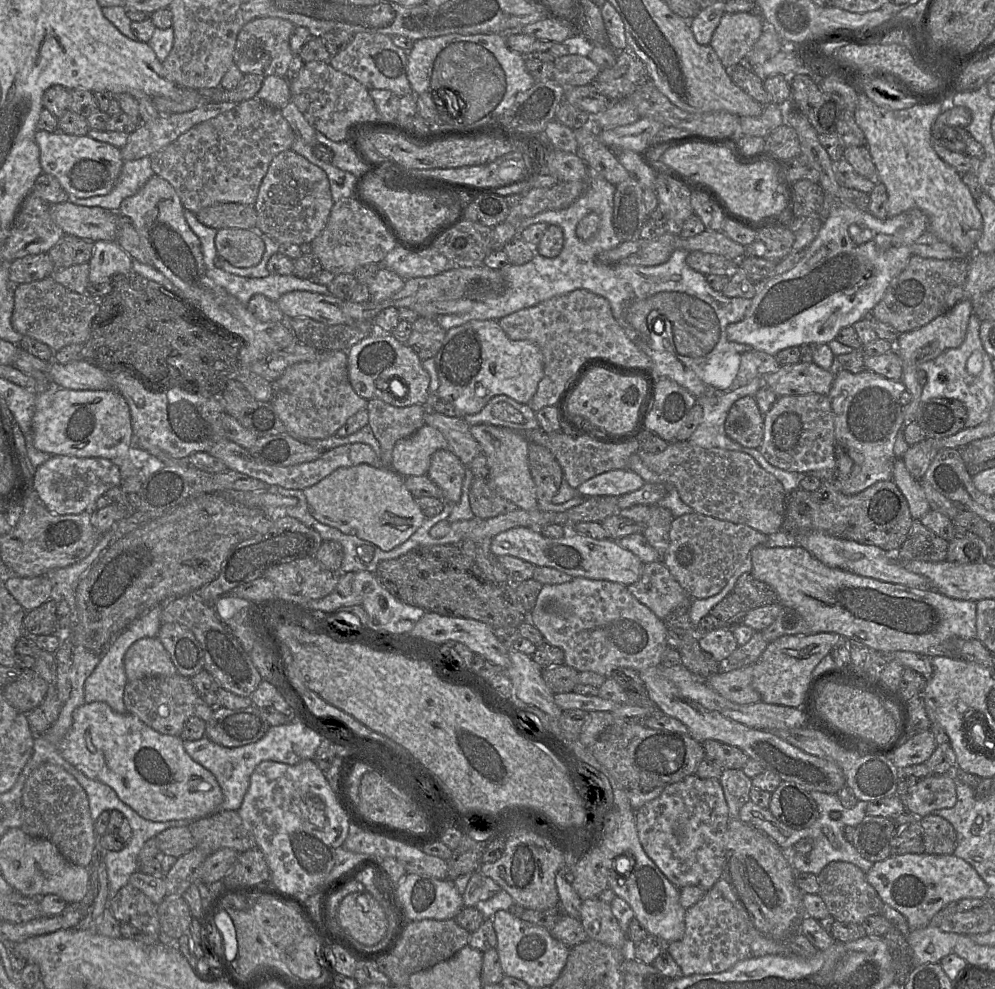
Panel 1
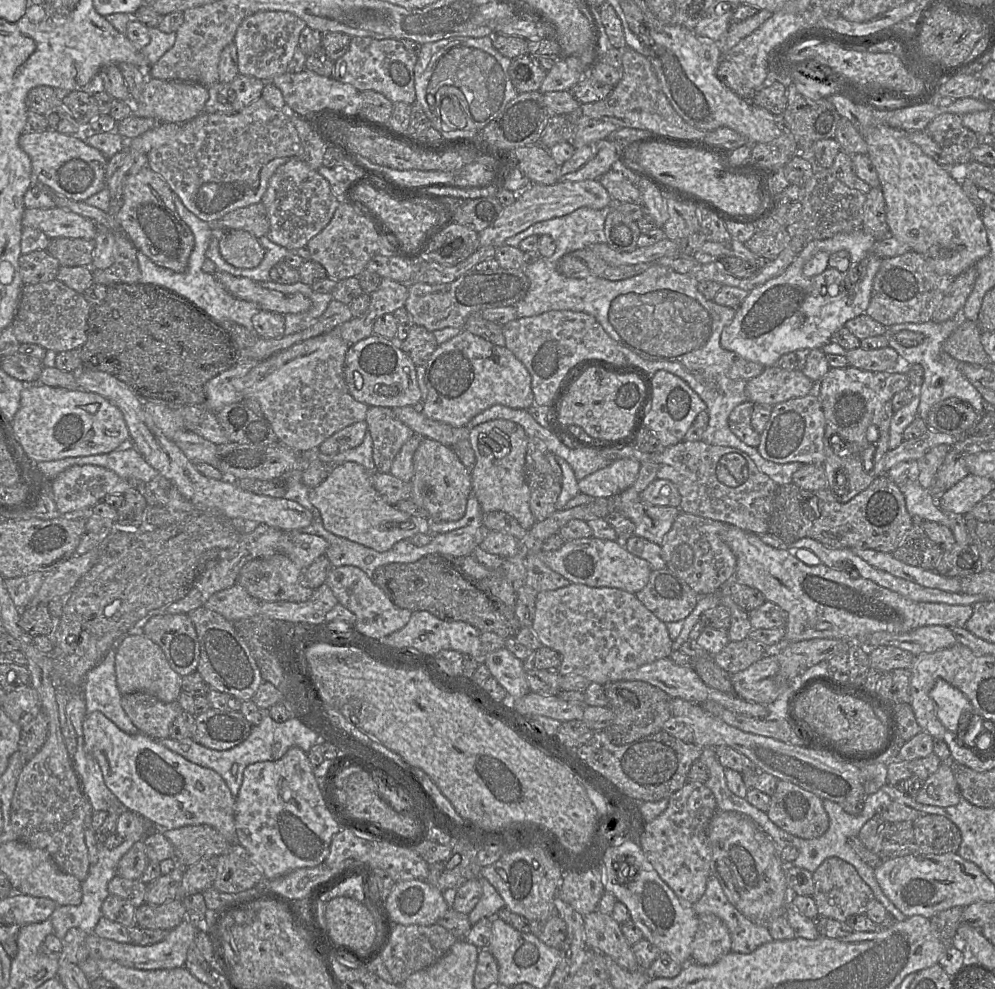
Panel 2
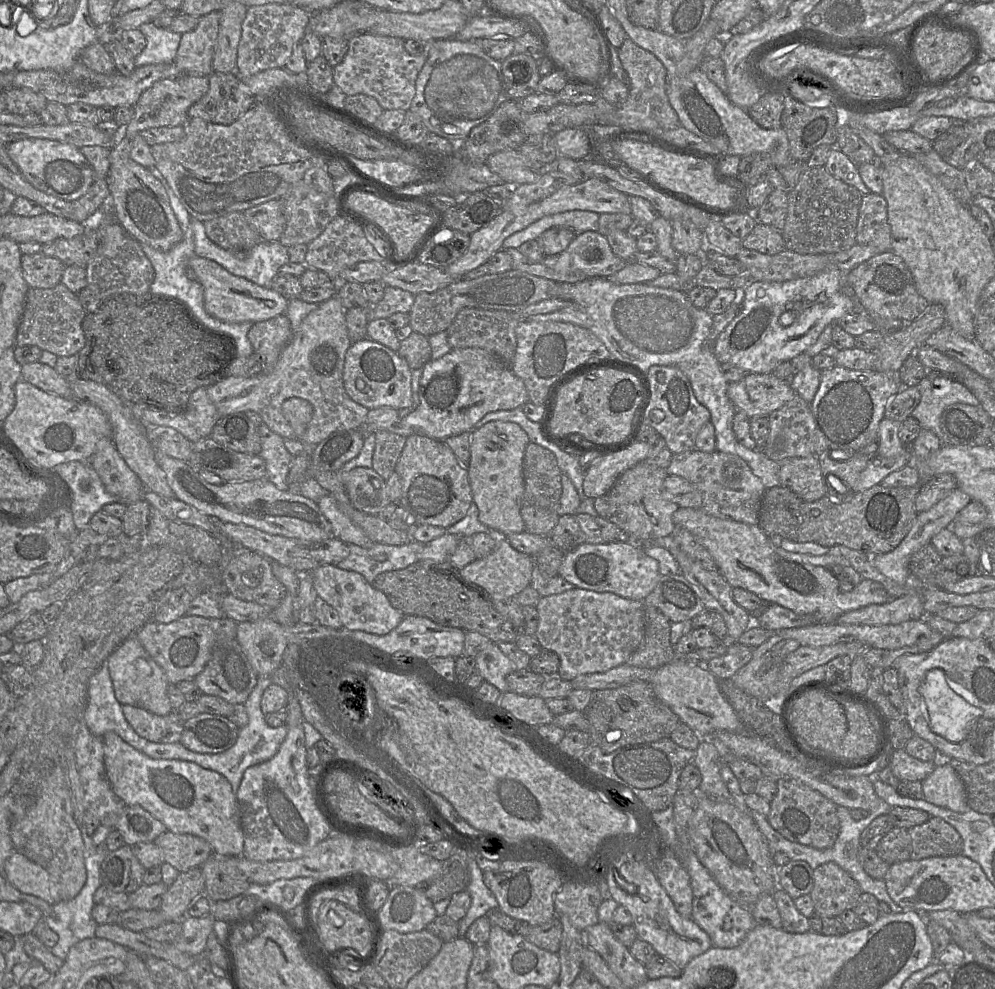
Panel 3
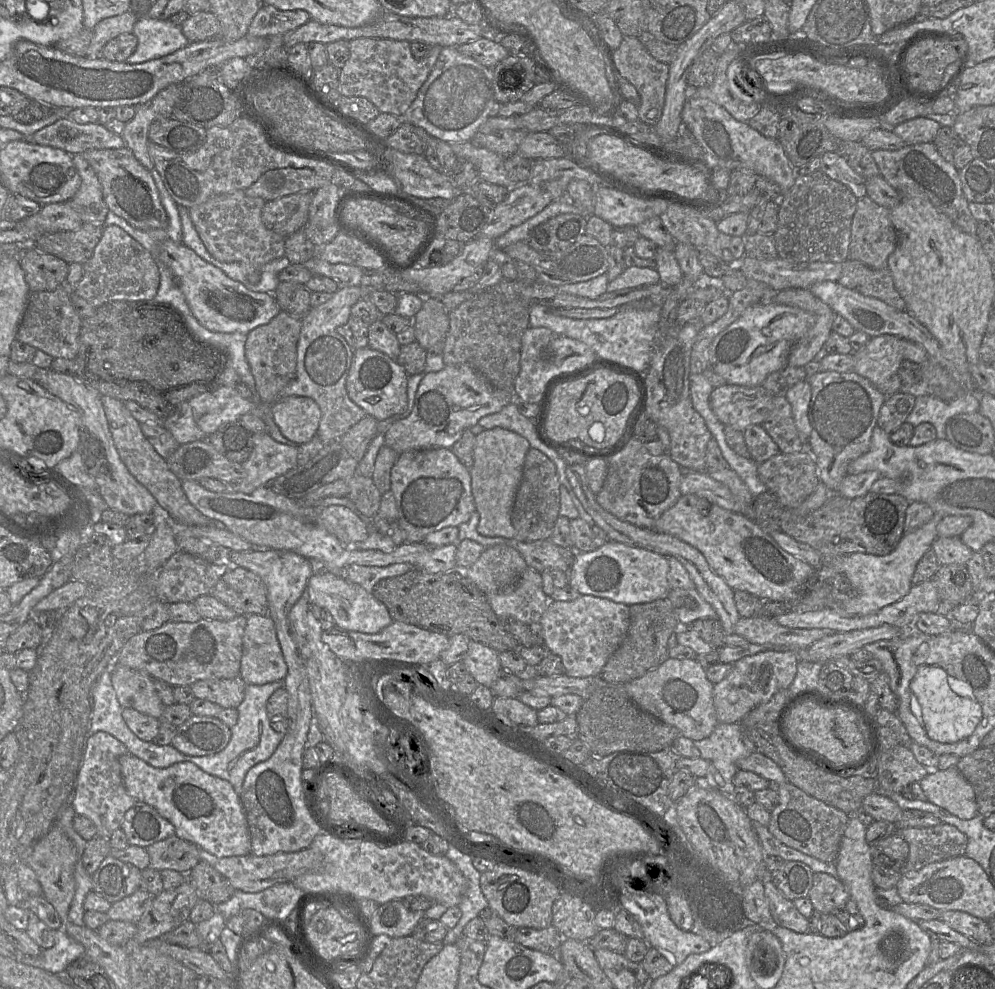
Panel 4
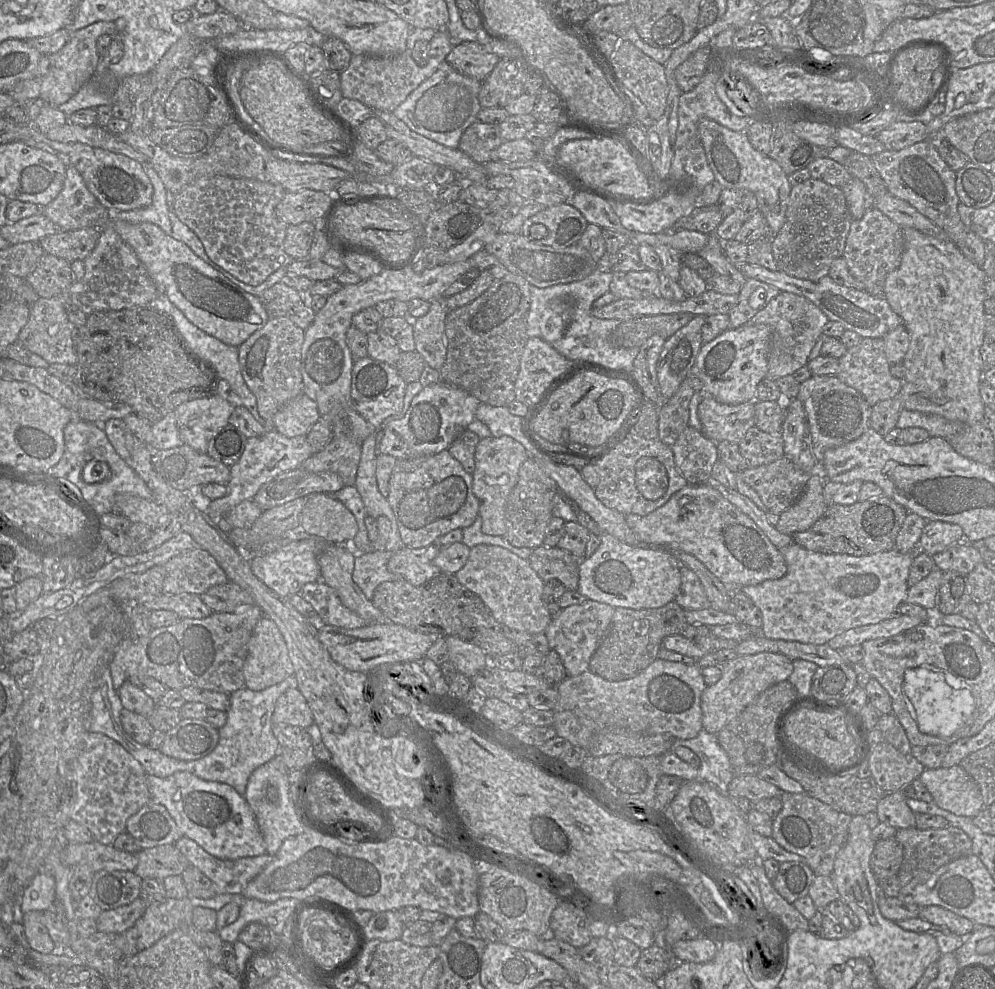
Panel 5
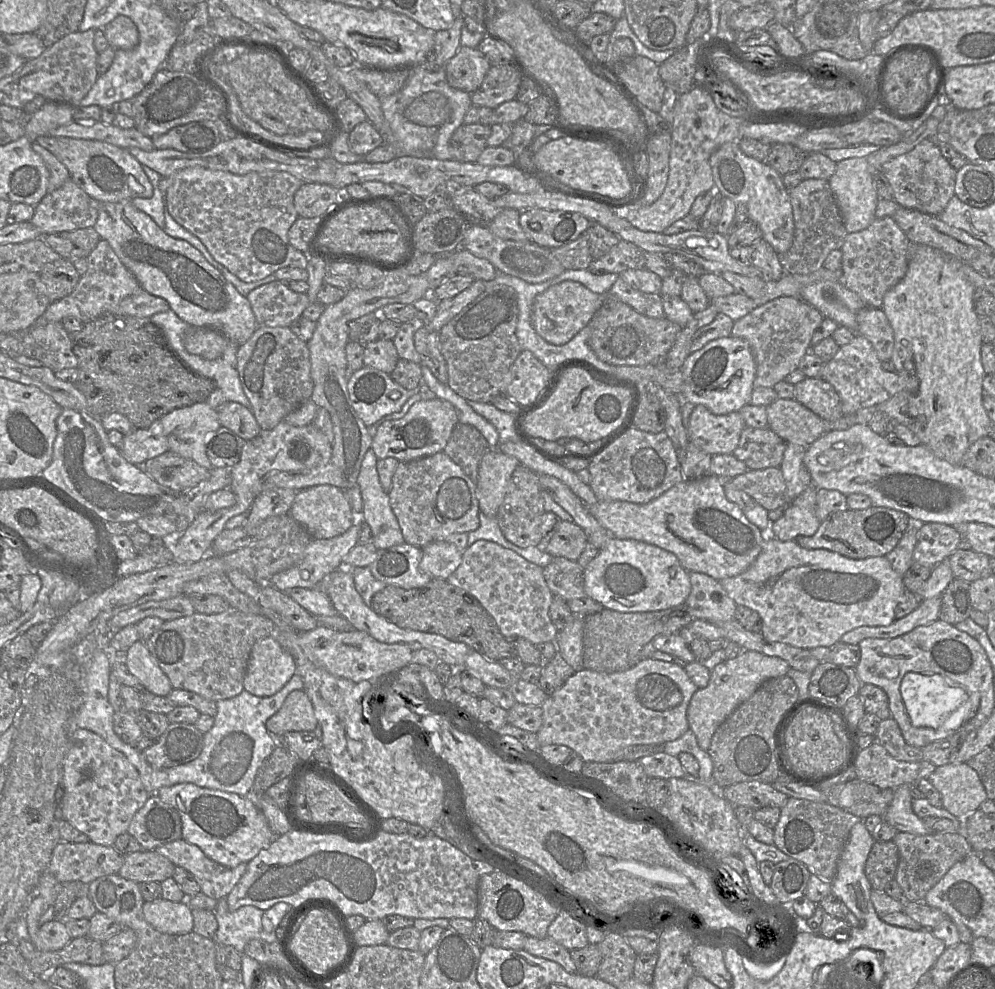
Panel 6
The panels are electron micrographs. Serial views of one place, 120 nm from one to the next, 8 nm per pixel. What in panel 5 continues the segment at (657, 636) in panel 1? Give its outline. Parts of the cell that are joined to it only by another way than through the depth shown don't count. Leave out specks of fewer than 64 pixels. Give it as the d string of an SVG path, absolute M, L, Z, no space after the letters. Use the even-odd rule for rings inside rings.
M586 599L583 603L561 609L545 630L549 647L555 650L565 667L566 677L577 676L589 670L594 652L607 634L612 622L614 607Z

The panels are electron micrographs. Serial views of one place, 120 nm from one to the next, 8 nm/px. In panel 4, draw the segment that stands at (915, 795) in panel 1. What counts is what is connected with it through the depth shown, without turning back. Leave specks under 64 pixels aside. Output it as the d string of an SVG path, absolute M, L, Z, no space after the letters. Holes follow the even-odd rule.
M956 766L946 770L927 769L929 774L920 780L919 784L929 802L963 820L978 815L973 787Z

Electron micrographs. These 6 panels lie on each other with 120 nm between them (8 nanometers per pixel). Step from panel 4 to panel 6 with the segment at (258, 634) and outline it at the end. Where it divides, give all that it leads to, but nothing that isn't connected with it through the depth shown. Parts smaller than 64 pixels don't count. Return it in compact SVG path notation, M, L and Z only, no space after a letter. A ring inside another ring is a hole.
M263 637L251 649L243 687L257 697L270 697L280 691L295 673L296 663L277 637Z

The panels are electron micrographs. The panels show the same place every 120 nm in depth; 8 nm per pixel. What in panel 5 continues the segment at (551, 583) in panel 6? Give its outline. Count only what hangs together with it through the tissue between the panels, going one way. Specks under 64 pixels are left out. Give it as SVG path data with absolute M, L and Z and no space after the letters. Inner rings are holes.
M542 545L532 550L528 561L544 583L558 580L566 590L576 591L582 559L557 546L546 547Z

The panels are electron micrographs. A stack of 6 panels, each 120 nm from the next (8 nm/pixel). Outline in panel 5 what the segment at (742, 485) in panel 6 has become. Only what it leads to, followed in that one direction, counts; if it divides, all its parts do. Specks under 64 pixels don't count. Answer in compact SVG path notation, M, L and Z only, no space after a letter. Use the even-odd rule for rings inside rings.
M786 456L766 465L749 467L740 475L759 495L766 510L777 515L798 501L811 477Z

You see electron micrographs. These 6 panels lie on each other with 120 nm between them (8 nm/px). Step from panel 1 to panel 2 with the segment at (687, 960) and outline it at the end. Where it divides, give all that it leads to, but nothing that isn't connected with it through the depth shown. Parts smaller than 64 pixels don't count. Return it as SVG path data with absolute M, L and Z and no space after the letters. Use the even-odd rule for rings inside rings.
M698 915L698 928L691 944L691 961L712 965L731 952L731 936L725 923L716 915Z

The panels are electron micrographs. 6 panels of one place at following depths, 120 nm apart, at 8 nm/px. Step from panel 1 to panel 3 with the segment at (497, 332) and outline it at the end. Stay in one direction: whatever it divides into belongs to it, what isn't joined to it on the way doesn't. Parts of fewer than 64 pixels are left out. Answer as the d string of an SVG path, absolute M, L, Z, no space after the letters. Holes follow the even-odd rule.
M452 349L441 358L428 361L422 370L419 385L420 404L414 412L401 419L401 426L413 429L414 434L421 434L434 440L444 441L451 436L474 431L475 425L489 412L513 410L529 402L523 380L516 376L504 361L484 349Z

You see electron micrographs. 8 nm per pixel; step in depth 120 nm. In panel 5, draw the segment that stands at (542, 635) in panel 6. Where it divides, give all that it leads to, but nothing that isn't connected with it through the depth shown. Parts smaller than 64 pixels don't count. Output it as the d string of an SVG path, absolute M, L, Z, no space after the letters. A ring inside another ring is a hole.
M479 544L470 549L466 564L454 575L482 599L501 625L530 635L545 633L552 616L543 602L544 581L528 560L499 546Z

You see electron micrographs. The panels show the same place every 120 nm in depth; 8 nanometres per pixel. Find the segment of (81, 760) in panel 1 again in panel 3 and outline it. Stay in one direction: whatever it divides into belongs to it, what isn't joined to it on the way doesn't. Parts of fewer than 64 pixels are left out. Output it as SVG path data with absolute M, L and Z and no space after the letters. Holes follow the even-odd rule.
M107 731L102 736L104 744L104 765L107 778L114 793L127 806L138 805L160 820L168 831L189 833L205 839L214 853L241 857L244 836L240 823L239 805L232 786L222 774L205 769L200 765L177 759L153 759L126 743L118 734Z

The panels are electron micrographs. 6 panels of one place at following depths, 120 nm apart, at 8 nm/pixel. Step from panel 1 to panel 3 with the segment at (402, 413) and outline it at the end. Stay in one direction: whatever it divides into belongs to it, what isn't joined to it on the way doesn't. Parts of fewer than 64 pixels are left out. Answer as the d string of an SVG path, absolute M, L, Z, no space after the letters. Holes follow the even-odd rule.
M379 430L374 434L375 448L372 457L372 469L387 481L395 471L407 437L386 430Z

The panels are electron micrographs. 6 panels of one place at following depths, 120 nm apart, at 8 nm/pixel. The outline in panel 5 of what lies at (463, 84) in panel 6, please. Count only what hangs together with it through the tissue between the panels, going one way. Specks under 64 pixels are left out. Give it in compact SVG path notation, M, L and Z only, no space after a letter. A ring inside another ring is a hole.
M477 42L454 45L446 57L446 61L458 72L479 81L485 80L500 60L498 55Z

